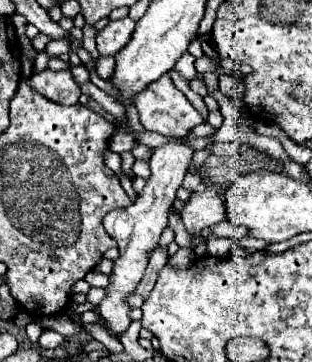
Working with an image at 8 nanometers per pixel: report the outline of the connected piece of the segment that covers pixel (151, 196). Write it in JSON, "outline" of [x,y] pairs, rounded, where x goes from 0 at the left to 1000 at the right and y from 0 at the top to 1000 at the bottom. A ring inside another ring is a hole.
{"outline":[[[545,387],[538,398],[500,409],[500,420],[481,436],[487,486],[468,503],[455,536],[436,547],[436,558],[423,569],[391,575],[391,580],[359,580],[333,602],[333,630],[378,669],[385,707],[365,718],[353,779],[340,790],[340,818],[321,834],[314,856],[321,856],[327,878],[340,884],[340,901],[365,934],[385,934],[423,890],[410,873],[423,851],[410,845],[404,829],[410,829],[410,818],[423,818],[436,807],[436,790],[455,773],[462,746],[474,735],[474,702],[506,685],[513,646],[538,624],[538,591],[564,552],[564,525],[583,514],[590,481],[609,459],[615,425],[622,420],[590,398],[590,387]]]}

